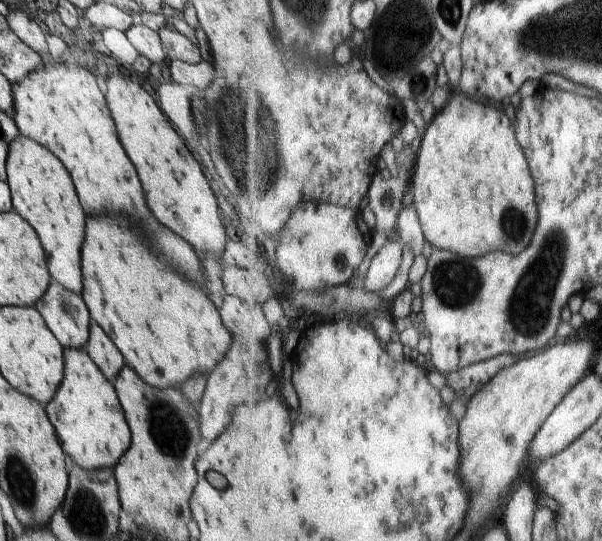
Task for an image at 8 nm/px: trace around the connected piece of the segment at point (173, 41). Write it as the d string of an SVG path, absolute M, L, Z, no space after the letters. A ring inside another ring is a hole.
M165 26L158 31L161 44L165 53L172 61L182 61L182 63L195 64L202 61L200 49L196 43L192 43L188 37L182 33Z

